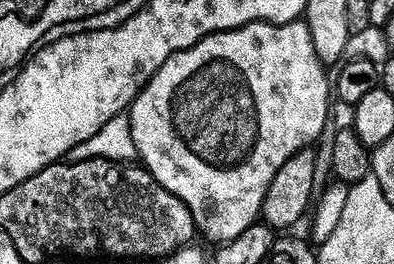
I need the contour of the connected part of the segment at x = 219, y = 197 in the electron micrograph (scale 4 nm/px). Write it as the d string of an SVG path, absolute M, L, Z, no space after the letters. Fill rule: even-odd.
M297 21L277 27L274 23L251 23L245 27L239 27L233 31L218 31L215 35L207 35L198 45L194 45L188 51L178 53L158 69L158 73L145 85L138 98L134 100L130 108L132 120L132 136L136 142L136 154L139 162L154 176L161 185L174 197L178 197L190 209L190 213L196 222L197 232L205 235L215 245L223 245L242 237L246 229L250 229L261 218L266 193L278 177L278 173L299 151L311 148L312 142L328 127L328 98L334 95L330 86L330 75L327 75L325 64L320 62L318 53L314 49L314 41L310 37L310 29L307 22ZM242 119L262 119L262 123L272 123L272 135L242 121Z

